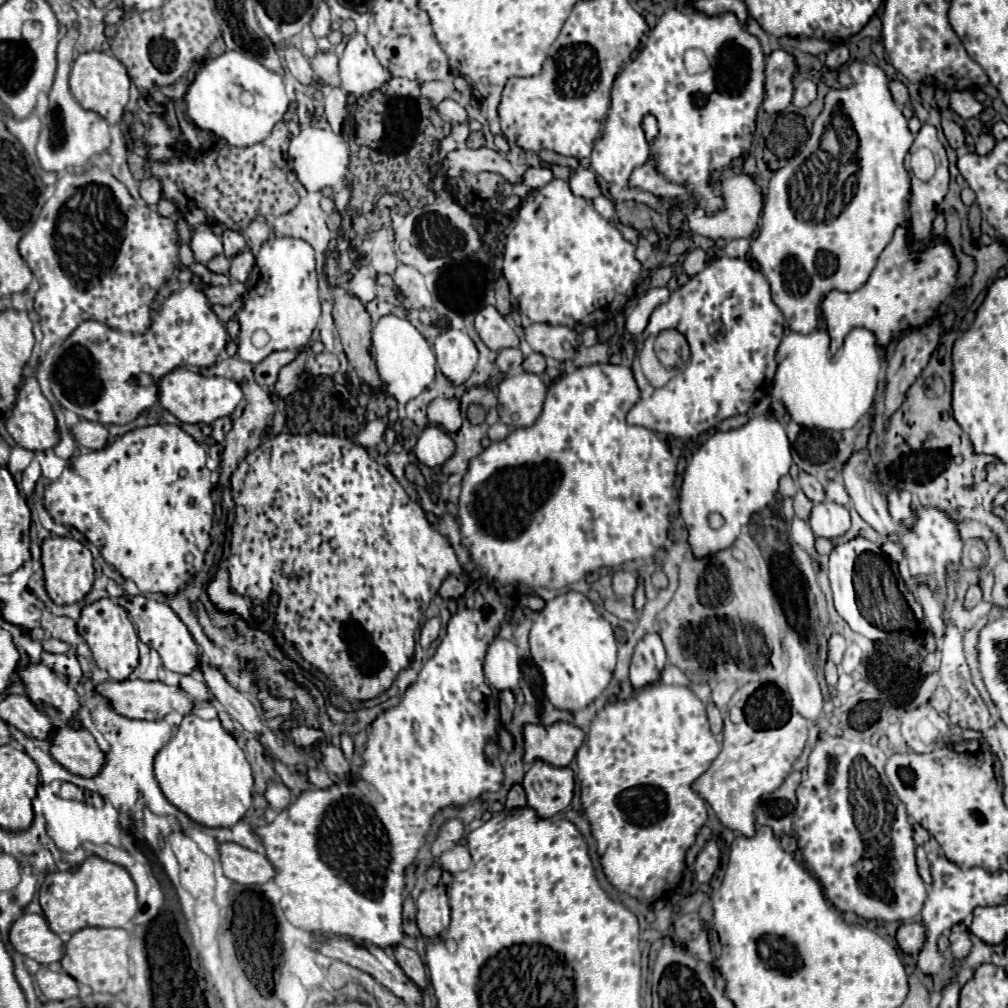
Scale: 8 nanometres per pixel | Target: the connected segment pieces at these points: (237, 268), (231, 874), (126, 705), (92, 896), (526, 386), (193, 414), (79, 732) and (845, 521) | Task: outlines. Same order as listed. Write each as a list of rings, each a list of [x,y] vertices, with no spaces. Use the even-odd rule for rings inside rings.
[[[246,248],[244,252],[240,252],[234,258],[230,258],[230,276],[234,280],[238,280],[238,282],[246,282],[246,278],[250,276],[254,264],[256,264],[256,258],[254,258],[252,250]]]
[[[226,842],[220,844],[220,854],[224,874],[238,884],[266,884],[276,876],[276,868],[260,852],[252,852],[234,842]]]
[[[108,680],[98,684],[96,688],[100,694],[110,698],[112,708],[126,716],[126,718],[138,718],[138,720],[160,720],[164,718],[168,712],[176,710],[180,714],[190,714],[194,708],[192,698],[180,688],[180,686],[168,686],[164,682],[144,682],[144,680]]]
[[[88,856],[86,862],[66,872],[50,872],[40,886],[40,906],[44,918],[56,934],[74,934],[88,926],[122,928],[138,912],[138,896],[132,876],[124,866]]]
[[[536,374],[508,376],[498,386],[498,402],[502,406],[500,420],[510,428],[530,428],[542,412],[546,384]]]
[[[178,368],[160,380],[160,404],[180,422],[188,424],[214,424],[218,418],[230,416],[242,398],[244,394],[234,380],[206,378],[202,374],[190,372],[188,368]]]
[[[78,720],[76,724],[68,724],[68,728],[56,728],[50,742],[50,756],[82,778],[98,776],[106,762],[106,756],[98,748],[94,736],[82,728]]]
[[[834,502],[816,504],[810,516],[810,528],[816,536],[836,540],[850,530],[850,514],[844,506]]]

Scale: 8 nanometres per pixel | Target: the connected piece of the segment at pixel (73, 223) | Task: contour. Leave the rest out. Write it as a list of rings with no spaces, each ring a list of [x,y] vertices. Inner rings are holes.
[[[90,166],[82,174],[64,174],[58,178],[54,196],[44,204],[30,232],[20,240],[18,250],[40,282],[34,310],[40,316],[44,332],[42,352],[66,340],[86,320],[96,320],[120,332],[146,332],[152,298],[178,264],[176,222],[138,204],[122,182],[98,166]]]

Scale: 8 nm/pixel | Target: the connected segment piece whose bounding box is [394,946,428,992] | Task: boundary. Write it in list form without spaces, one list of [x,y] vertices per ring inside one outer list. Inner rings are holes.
[[[398,946],[398,948],[394,948],[394,958],[396,958],[398,966],[404,970],[404,974],[424,992],[428,978],[426,978],[426,968],[424,968],[420,954],[406,946]]]

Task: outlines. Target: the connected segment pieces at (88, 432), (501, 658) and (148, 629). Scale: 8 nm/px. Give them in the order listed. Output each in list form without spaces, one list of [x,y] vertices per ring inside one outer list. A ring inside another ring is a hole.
[[[80,420],[74,428],[72,428],[72,434],[76,438],[76,442],[82,446],[82,448],[88,448],[88,450],[102,450],[108,446],[110,442],[110,434],[108,434],[108,428],[100,422],[88,422],[88,420]]]
[[[496,638],[490,642],[486,660],[484,660],[484,676],[488,686],[502,690],[514,690],[522,676],[520,672],[520,656],[514,642]]]
[[[128,596],[128,598],[120,598],[120,604],[126,608],[130,618],[138,626],[140,640],[160,654],[162,664],[168,670],[176,674],[184,674],[184,676],[190,676],[198,670],[198,666],[202,664],[202,654],[194,638],[190,636],[188,628],[184,626],[184,622],[172,612],[172,608],[166,602],[158,602],[152,596]]]

